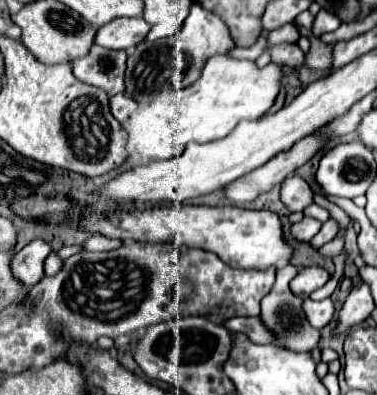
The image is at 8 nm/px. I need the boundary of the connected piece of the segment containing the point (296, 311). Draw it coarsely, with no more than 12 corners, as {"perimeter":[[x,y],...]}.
{"perimeter":[[298,268],[276,272],[262,298],[262,320],[294,352],[318,346],[320,330],[290,290]]}

